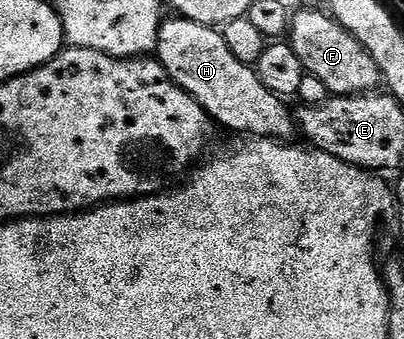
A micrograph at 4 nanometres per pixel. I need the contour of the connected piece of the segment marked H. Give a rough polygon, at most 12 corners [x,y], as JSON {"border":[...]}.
{"border":[[165,19],[155,55],[217,125],[295,141],[294,112],[223,31]]}

